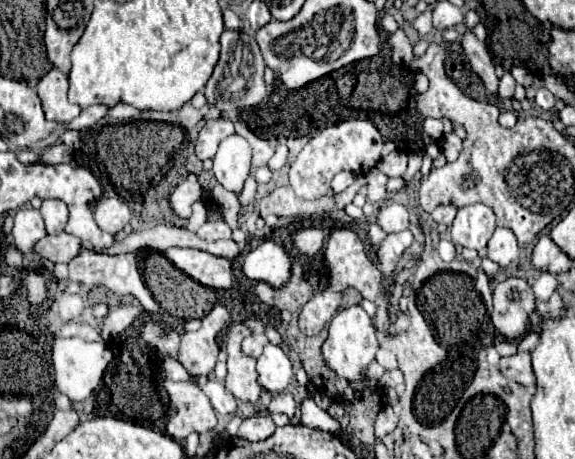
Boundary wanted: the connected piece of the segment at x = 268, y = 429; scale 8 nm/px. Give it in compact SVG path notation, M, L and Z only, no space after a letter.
M249 417L243 419L239 427L239 437L247 441L263 441L271 437L275 431L275 423L269 417Z

